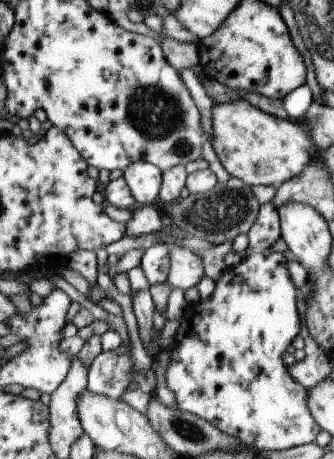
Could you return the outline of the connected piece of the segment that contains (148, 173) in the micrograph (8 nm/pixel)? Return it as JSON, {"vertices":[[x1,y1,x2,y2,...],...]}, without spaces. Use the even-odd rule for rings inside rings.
{"vertices":[[139,161,124,168,123,177,137,205,153,205,158,200,162,171,154,164]]}

